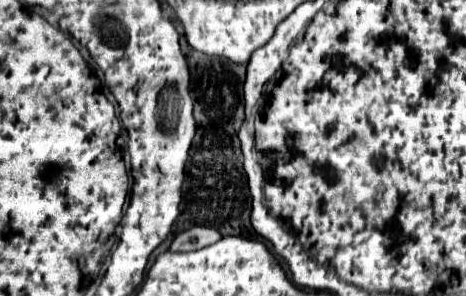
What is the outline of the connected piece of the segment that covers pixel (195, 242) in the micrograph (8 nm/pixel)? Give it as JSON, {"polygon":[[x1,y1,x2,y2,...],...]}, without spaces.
{"polygon":[[194,226,190,230,180,232,174,240,170,250,174,252,190,252,190,250,200,250,204,246,210,246,214,242,218,242,222,238,222,234,214,228,208,226]]}

